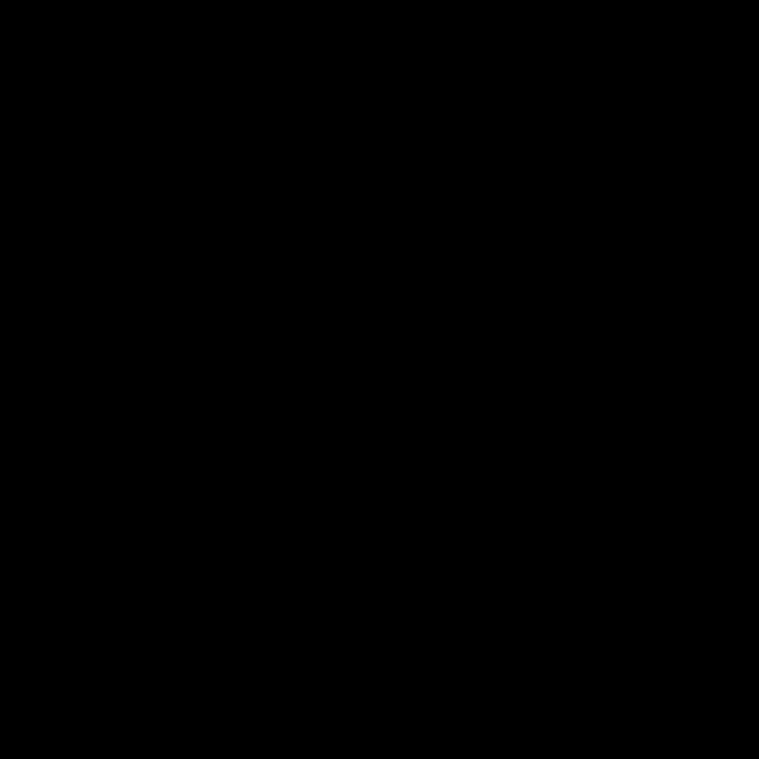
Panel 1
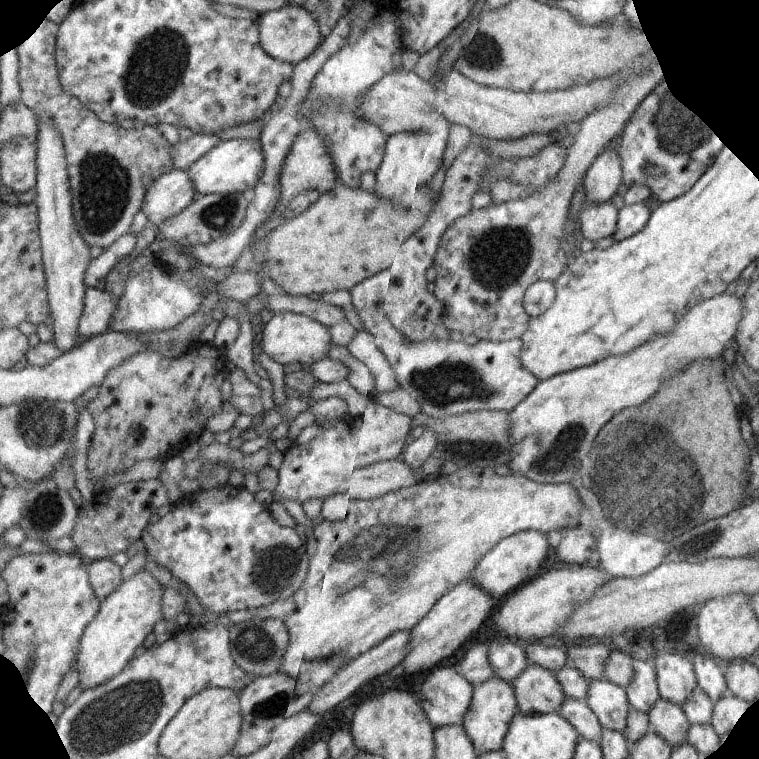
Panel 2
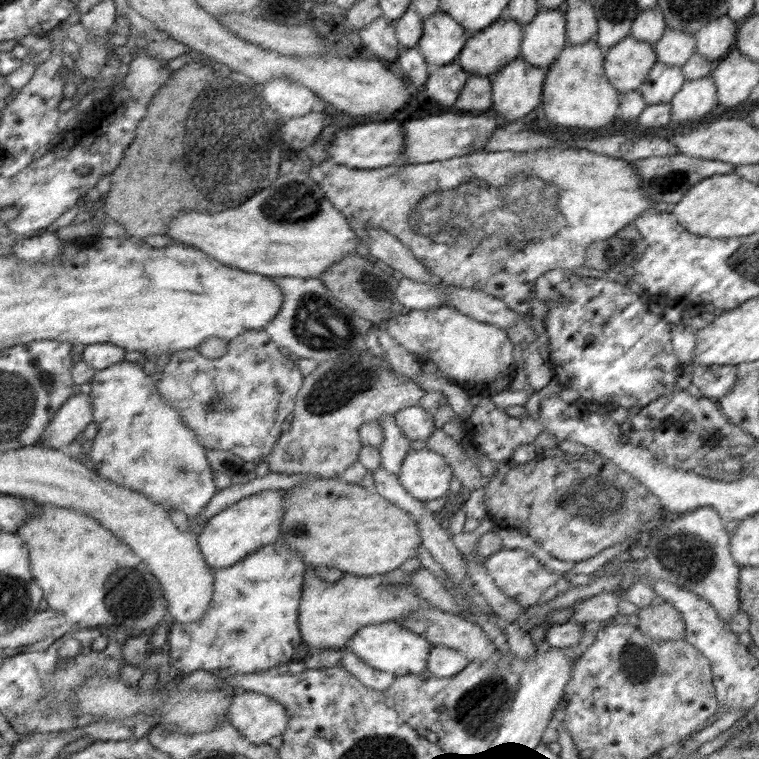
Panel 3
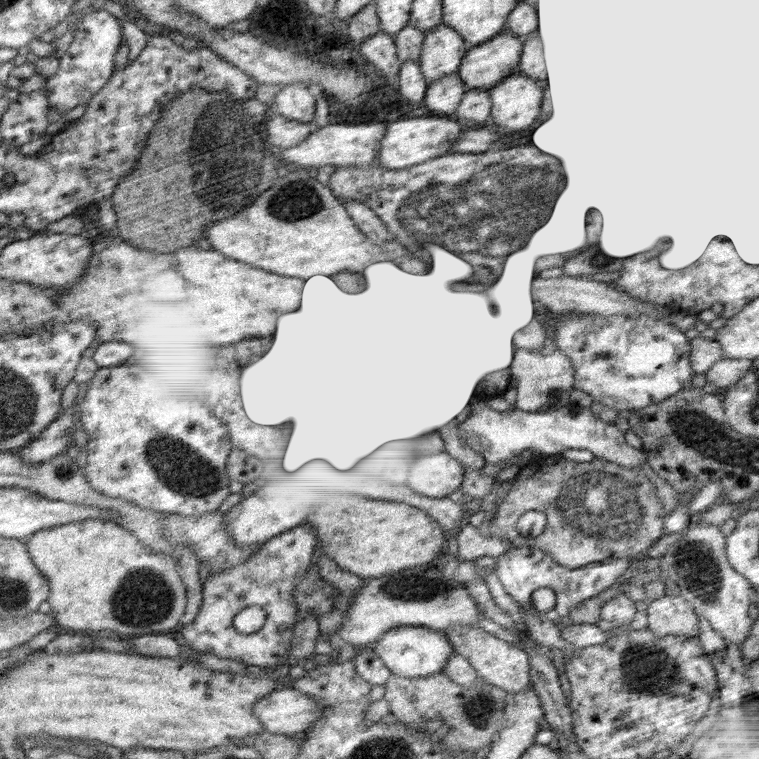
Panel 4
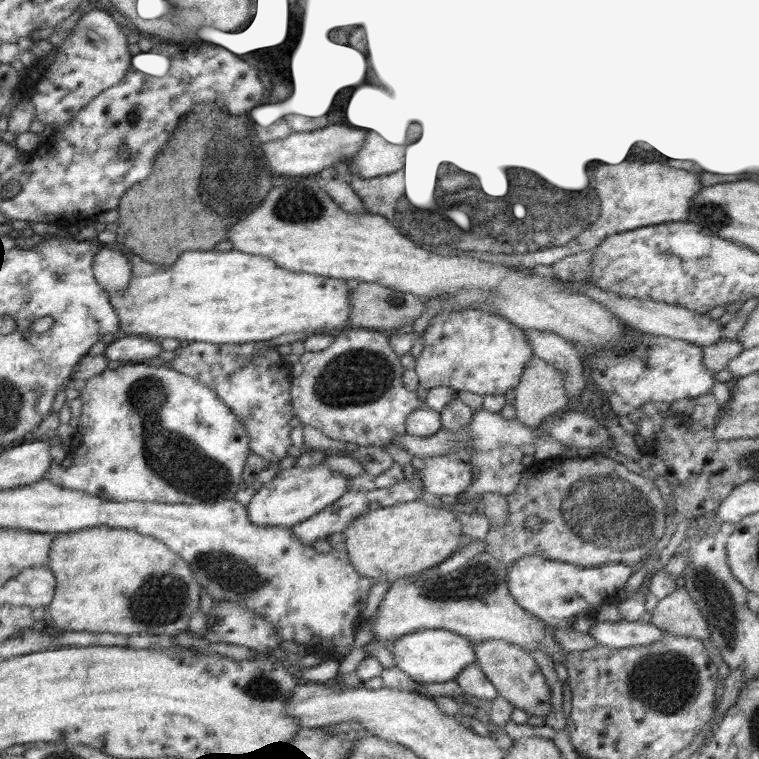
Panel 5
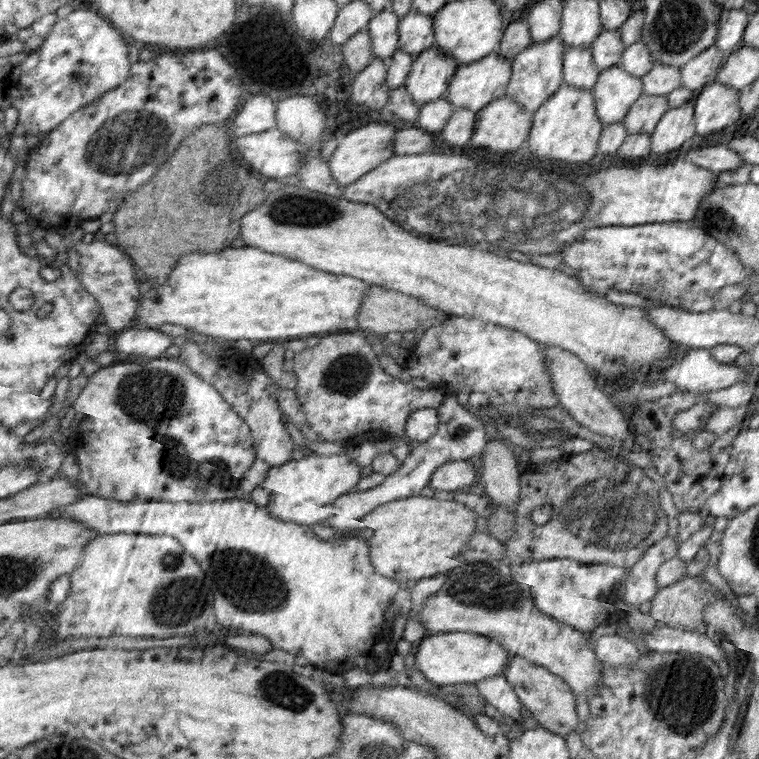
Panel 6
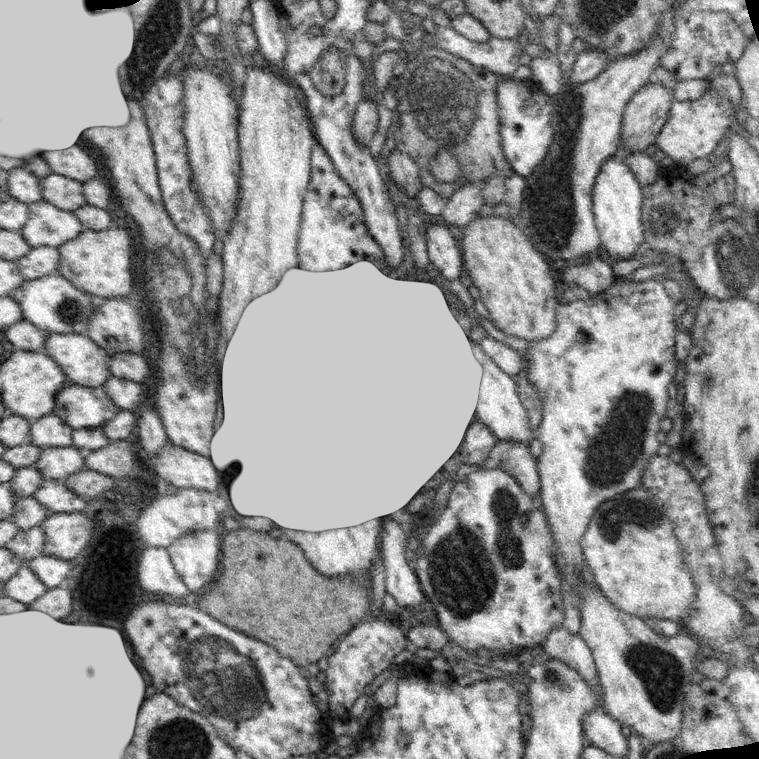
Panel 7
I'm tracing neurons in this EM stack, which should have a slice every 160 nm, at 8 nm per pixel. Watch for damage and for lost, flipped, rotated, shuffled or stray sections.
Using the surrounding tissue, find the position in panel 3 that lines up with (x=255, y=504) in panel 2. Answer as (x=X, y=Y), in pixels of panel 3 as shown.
(x=544, y=358)

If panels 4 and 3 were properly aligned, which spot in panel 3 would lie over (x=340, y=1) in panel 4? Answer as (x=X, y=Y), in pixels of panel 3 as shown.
(x=340, y=1)

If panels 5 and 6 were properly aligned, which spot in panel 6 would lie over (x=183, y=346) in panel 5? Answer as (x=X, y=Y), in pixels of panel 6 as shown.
(x=175, y=343)

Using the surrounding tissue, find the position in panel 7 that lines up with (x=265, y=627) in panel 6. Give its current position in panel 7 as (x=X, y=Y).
(x=649, y=427)

